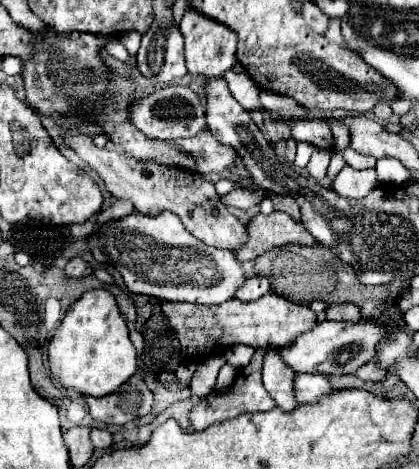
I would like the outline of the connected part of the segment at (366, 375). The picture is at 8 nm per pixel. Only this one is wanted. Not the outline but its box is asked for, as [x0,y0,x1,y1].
[356,361,388,383]

